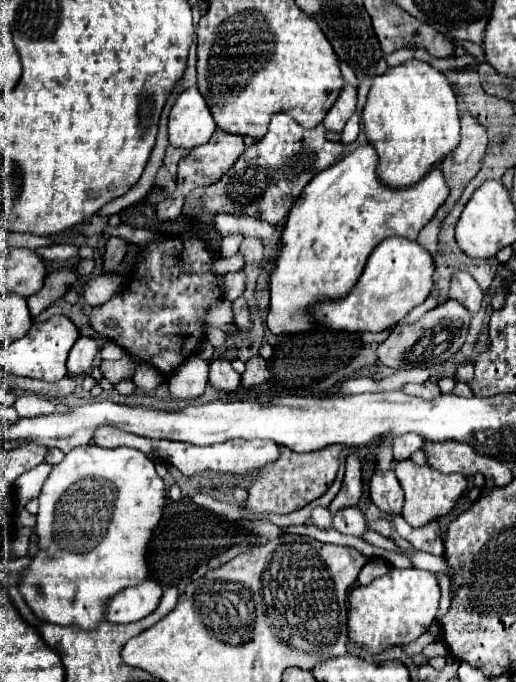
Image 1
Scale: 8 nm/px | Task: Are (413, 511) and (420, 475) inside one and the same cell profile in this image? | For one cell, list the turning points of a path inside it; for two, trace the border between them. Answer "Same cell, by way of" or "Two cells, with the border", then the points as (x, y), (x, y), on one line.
Same cell, by way of (416, 493)

